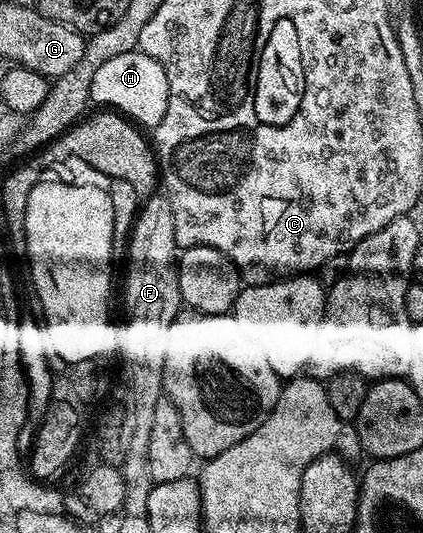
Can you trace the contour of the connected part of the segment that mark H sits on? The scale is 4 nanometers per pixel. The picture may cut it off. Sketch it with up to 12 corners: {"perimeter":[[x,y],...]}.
{"perimeter":[[140,51],[107,59],[91,98],[138,126],[167,111],[163,67]]}

